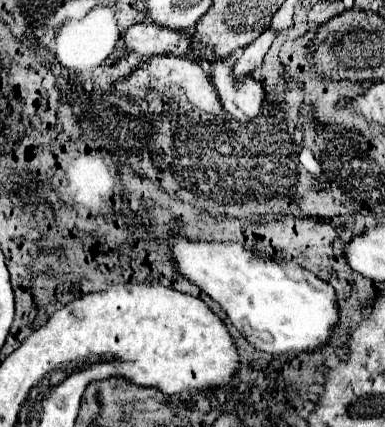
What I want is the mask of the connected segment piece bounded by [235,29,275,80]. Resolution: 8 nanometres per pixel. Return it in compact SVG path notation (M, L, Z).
M266 29L249 46L245 46L241 50L239 58L235 60L235 78L237 80L243 80L247 74L253 74L261 66L261 60L269 50L274 38L274 32Z

